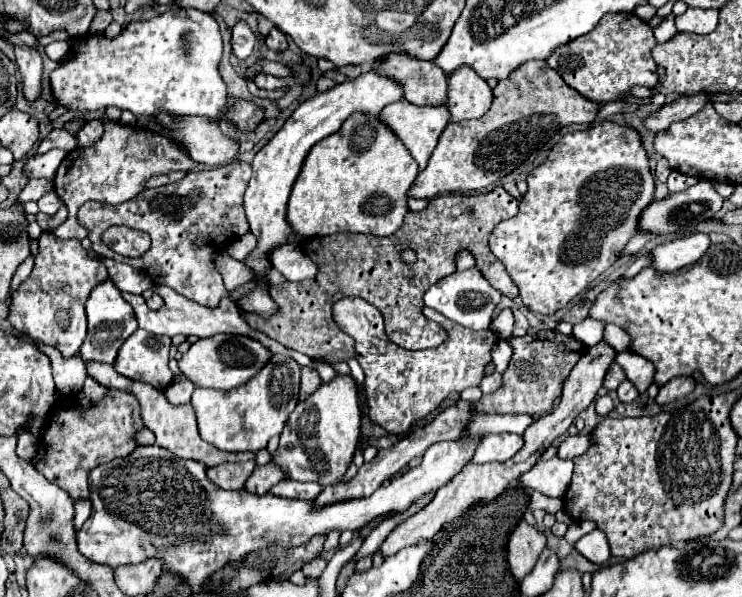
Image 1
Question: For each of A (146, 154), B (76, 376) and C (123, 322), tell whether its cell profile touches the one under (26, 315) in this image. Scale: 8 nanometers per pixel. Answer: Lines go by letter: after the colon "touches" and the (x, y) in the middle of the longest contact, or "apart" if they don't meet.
A: touches (64, 238)
B: touches (57, 349)
C: touches (85, 311)

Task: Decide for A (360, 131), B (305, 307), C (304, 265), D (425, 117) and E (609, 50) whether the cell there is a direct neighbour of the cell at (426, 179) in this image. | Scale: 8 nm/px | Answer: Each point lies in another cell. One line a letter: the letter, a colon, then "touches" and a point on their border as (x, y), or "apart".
A: touches (412, 185)
B: touches (462, 193)
C: apart
D: touches (433, 148)
E: touches (568, 85)

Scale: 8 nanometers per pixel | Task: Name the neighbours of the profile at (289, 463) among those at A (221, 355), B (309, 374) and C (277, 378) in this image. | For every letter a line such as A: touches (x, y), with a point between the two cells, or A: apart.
A: apart
B: touches (311, 393)
C: touches (287, 418)

